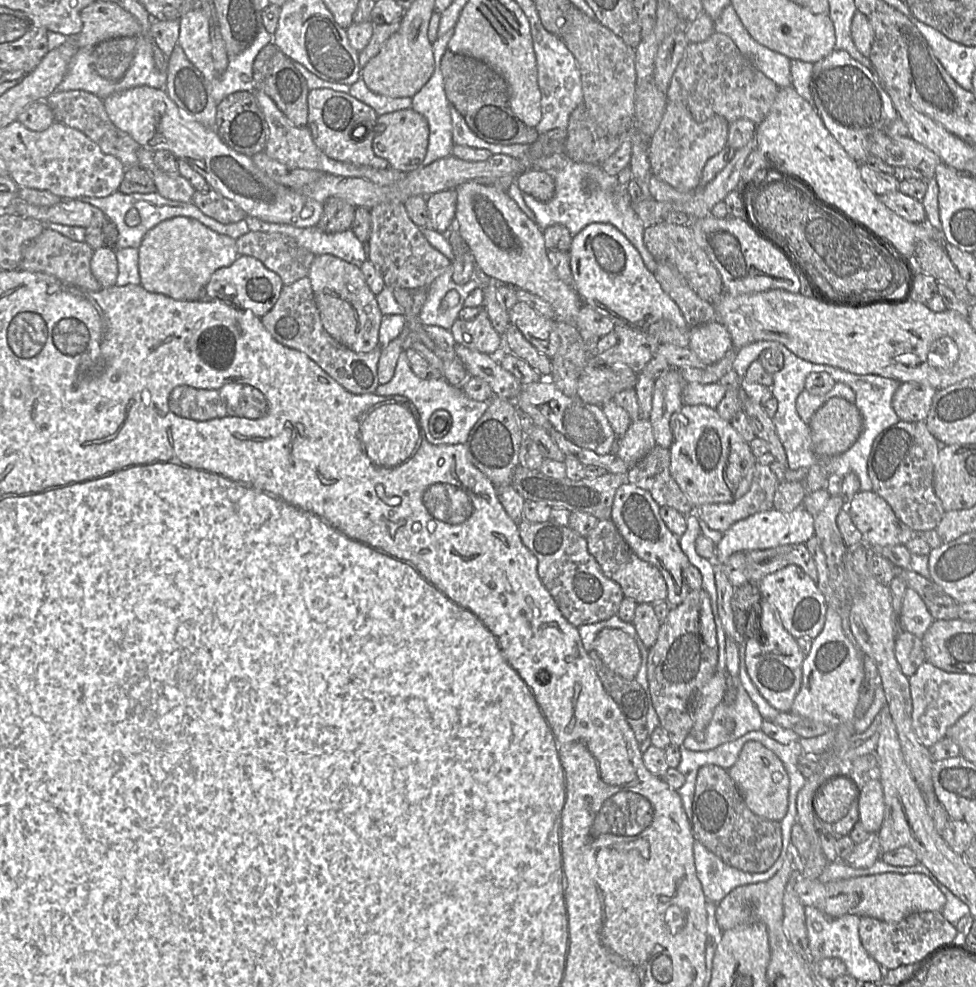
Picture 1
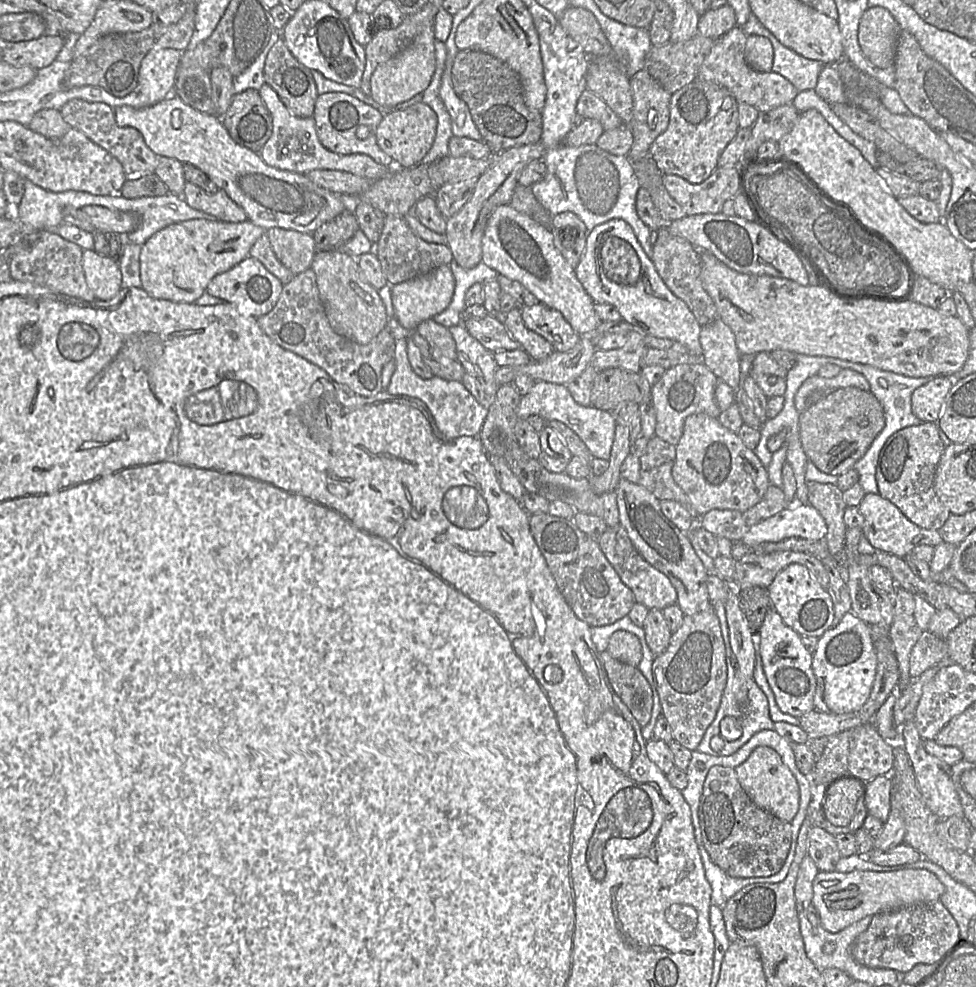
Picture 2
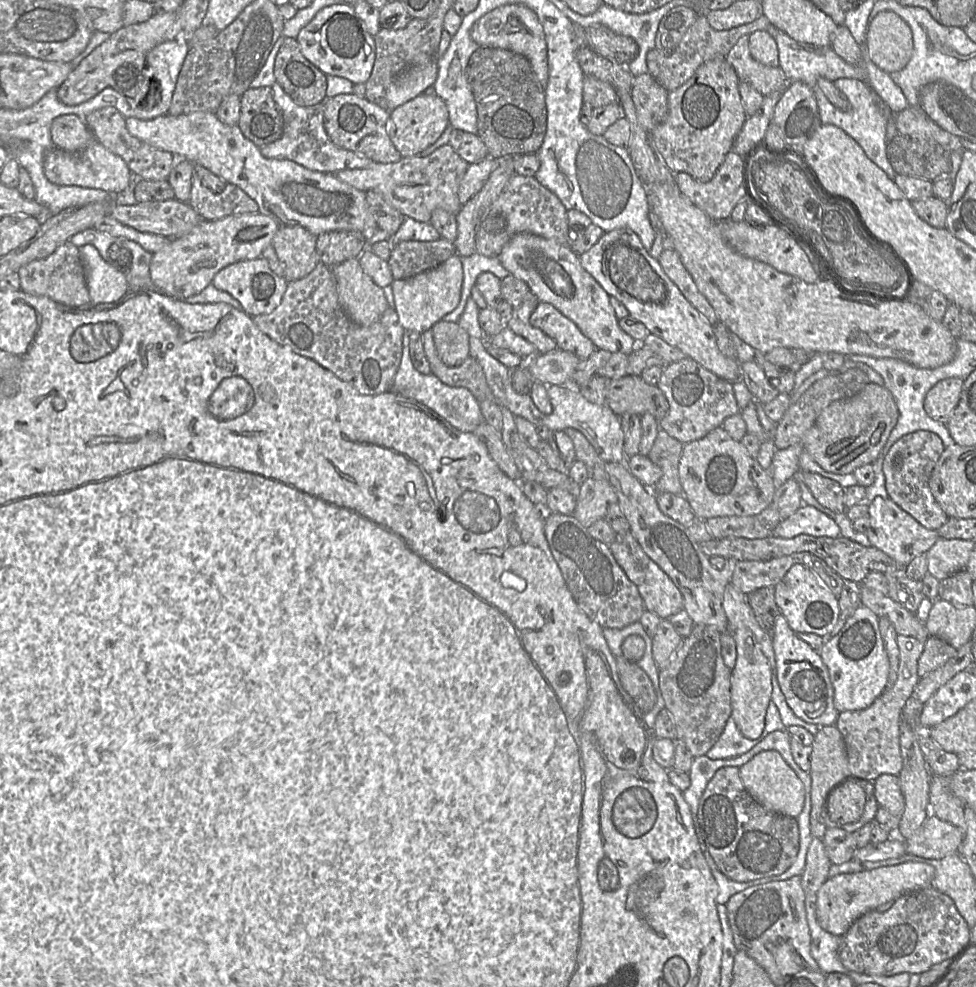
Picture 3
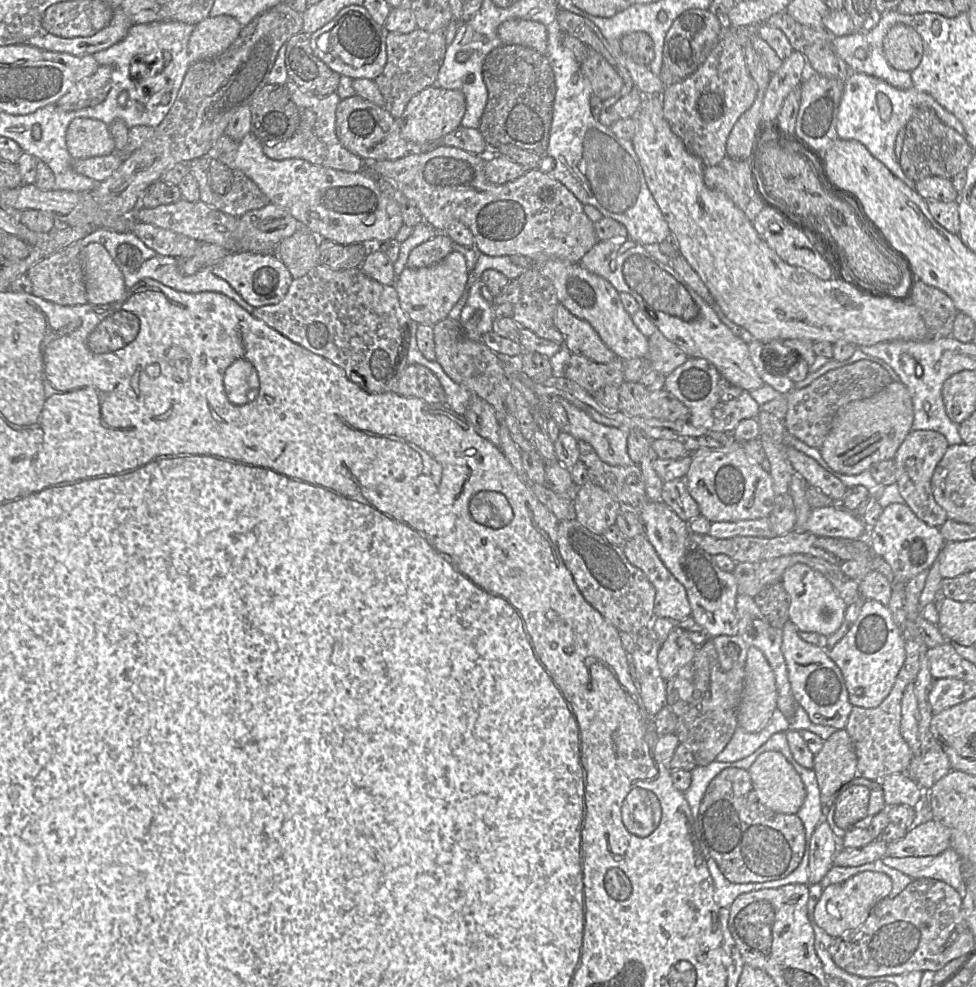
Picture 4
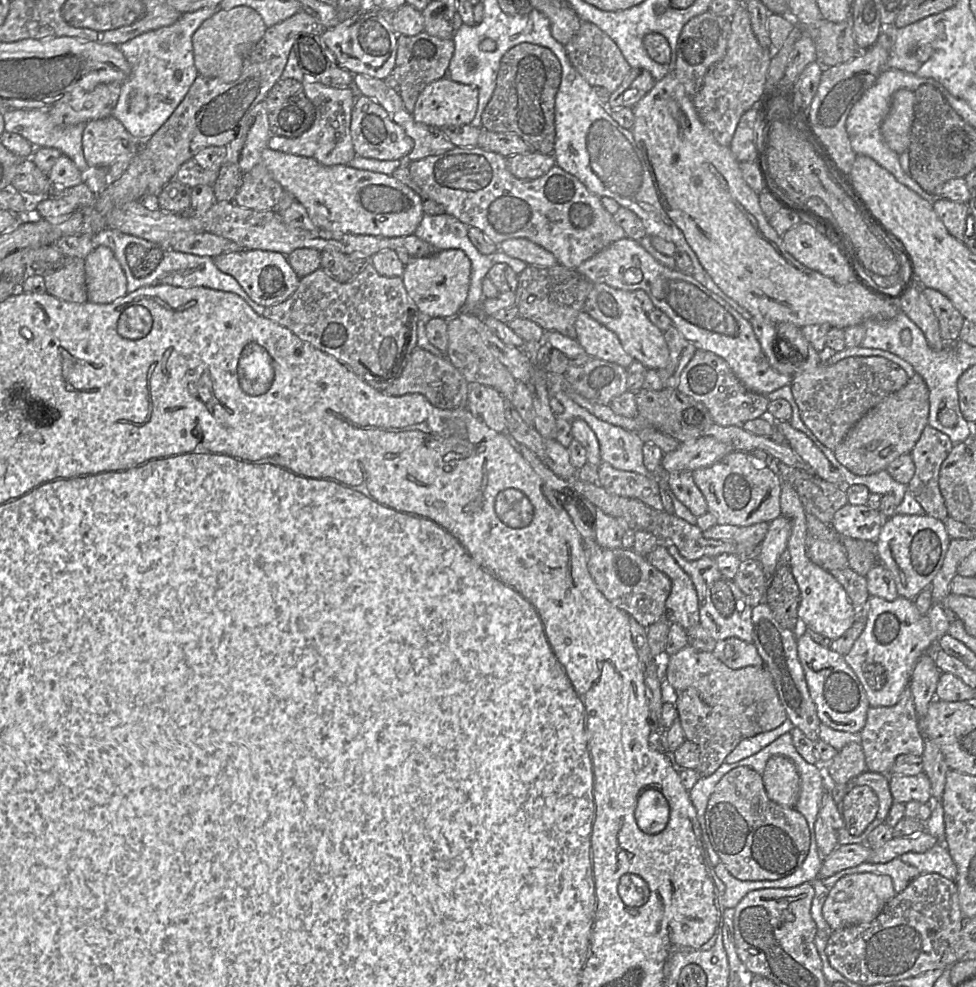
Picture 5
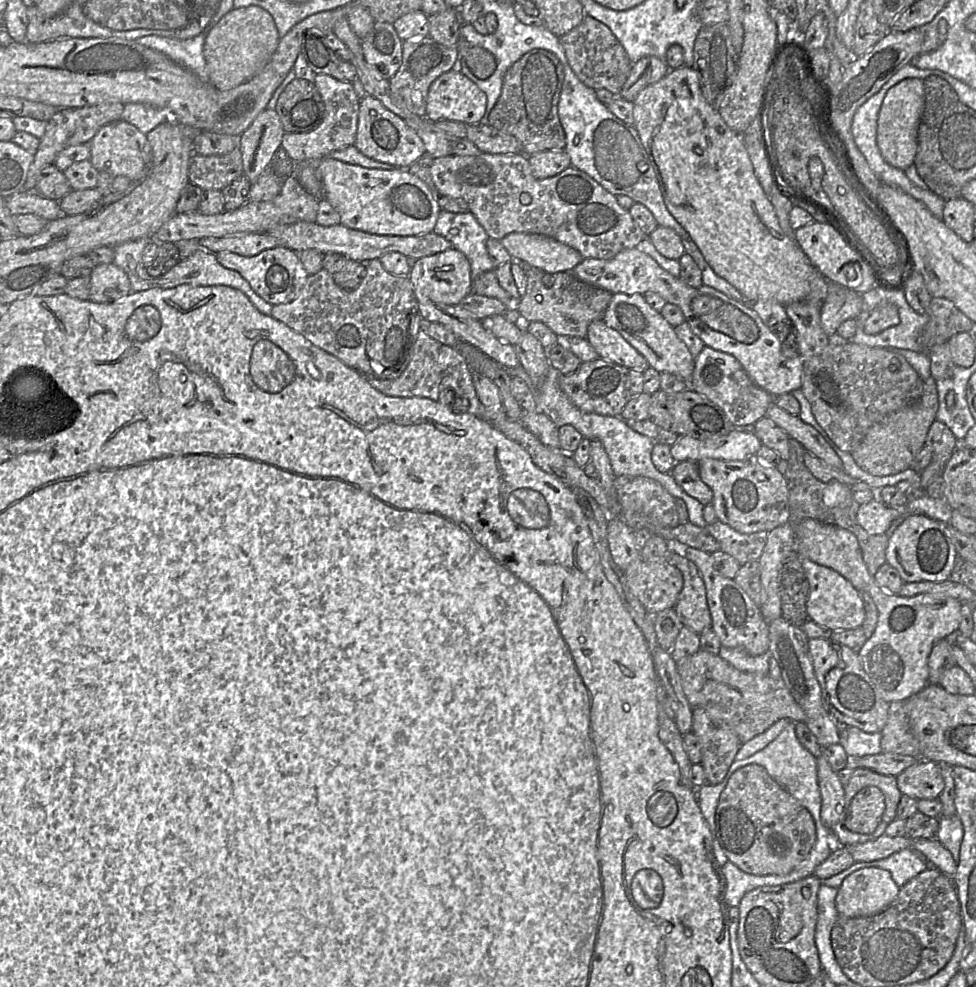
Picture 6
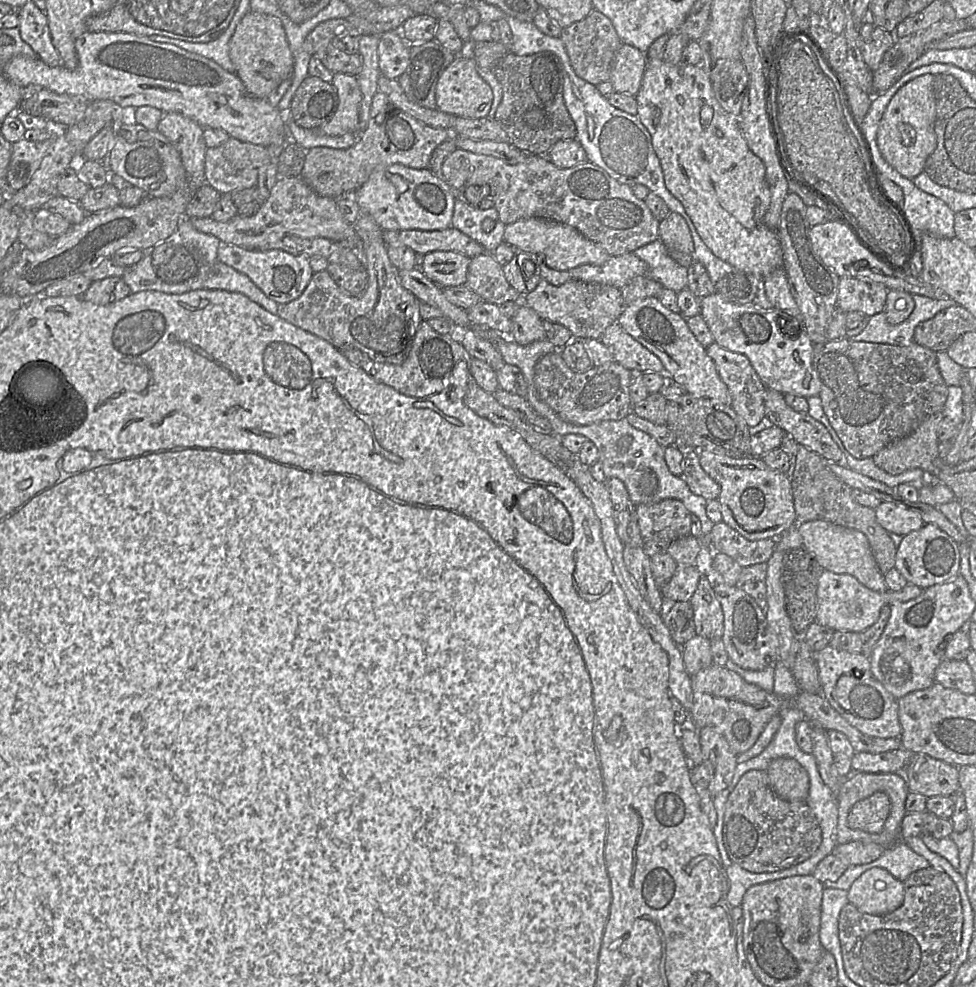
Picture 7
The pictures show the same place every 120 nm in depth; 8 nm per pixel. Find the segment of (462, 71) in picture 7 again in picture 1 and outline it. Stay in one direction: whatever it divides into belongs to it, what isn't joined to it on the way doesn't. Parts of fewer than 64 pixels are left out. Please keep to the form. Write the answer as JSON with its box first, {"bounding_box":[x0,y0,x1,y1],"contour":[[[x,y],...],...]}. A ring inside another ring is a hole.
{"bounding_box":[373,107,429,172],"contour":[[[411,107],[379,115],[373,131],[373,152],[376,156],[387,160],[390,168],[409,172],[422,166],[429,139],[429,126],[423,115]]]}

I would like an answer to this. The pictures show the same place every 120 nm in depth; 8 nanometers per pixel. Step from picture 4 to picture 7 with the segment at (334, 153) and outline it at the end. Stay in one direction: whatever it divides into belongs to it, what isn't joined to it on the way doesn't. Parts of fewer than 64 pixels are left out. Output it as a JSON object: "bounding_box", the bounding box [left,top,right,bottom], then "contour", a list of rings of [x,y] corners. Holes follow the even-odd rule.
{"bounding_box":[319,73,362,136],"contour":[[[335,73],[331,82],[337,89],[339,105],[330,121],[319,130],[328,136],[341,136],[346,133],[359,134],[359,110],[362,94],[356,76]]]}

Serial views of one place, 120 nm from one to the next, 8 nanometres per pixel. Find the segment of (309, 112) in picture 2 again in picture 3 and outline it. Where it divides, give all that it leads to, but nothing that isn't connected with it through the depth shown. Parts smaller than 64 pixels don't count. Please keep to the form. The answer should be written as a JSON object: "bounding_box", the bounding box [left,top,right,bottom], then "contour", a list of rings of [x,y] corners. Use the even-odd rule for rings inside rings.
{"bounding_box":[276,38,326,106],"contour":[[[285,38],[276,56],[276,83],[299,106],[313,106],[326,98],[326,74],[301,53],[296,38]]]}

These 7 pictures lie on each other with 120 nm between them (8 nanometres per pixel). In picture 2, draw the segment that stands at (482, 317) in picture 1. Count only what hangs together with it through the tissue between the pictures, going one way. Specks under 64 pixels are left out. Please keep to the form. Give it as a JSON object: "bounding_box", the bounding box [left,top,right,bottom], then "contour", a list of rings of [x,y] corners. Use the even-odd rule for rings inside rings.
{"bounding_box":[462,315,521,352],"contour":[[[491,315],[464,320],[462,325],[490,352],[521,348],[520,344],[509,334],[502,321]]]}

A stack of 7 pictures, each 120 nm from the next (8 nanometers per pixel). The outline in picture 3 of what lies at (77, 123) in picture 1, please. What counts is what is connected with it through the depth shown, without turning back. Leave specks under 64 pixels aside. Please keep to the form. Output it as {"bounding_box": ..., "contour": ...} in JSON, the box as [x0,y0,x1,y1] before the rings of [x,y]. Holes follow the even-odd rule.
{"bounding_box":[80,107,177,181],"contour":[[[105,107],[85,117],[80,117],[104,148],[119,156],[126,163],[135,180],[167,181],[177,161],[172,153],[156,149],[146,142],[131,135],[126,127],[125,117],[114,107]]]}

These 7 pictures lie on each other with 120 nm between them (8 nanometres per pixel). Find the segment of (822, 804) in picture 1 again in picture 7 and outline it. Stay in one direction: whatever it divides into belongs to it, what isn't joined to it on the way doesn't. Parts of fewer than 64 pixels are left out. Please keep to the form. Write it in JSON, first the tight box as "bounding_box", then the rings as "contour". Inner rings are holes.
{"bounding_box":[848,791,891,833],"contour":[[[881,791],[857,801],[848,815],[848,825],[852,829],[869,833],[880,833],[890,814],[891,801]]]}

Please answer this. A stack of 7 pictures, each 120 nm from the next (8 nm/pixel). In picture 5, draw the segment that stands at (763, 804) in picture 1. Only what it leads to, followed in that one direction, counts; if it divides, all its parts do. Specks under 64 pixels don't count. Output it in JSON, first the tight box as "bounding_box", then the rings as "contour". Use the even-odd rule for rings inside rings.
{"bounding_box":[761,755,800,806],"contour":[[[782,755],[770,757],[761,776],[772,801],[782,806],[796,806],[800,794],[800,777],[791,759]]]}

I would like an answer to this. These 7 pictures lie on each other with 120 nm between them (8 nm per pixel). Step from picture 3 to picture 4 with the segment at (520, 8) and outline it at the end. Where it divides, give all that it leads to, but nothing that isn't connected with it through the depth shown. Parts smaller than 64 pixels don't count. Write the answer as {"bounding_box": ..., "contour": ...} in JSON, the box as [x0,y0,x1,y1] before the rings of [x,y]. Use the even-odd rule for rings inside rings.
{"bounding_box":[497,19,547,55],"contour":[[[510,19],[498,27],[497,35],[502,45],[526,46],[542,55],[546,55],[547,30],[539,22]]]}

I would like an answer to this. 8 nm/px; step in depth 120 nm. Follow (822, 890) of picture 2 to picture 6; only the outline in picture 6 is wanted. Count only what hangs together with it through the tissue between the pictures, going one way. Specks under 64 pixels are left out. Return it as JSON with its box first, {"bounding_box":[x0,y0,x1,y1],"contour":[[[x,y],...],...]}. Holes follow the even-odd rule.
{"bounding_box":[836,868,899,916],"contour":[[[861,868],[848,875],[838,888],[836,909],[839,916],[874,916],[896,899],[899,890],[889,871]]]}

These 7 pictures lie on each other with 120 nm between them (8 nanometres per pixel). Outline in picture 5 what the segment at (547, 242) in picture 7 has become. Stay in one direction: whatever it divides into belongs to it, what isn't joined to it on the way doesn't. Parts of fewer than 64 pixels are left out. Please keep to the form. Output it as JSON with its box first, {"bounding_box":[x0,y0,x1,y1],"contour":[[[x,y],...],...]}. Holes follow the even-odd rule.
{"bounding_box":[499,238,558,267],"contour":[[[524,238],[505,240],[499,245],[499,250],[530,266],[553,267],[558,264],[551,252]]]}

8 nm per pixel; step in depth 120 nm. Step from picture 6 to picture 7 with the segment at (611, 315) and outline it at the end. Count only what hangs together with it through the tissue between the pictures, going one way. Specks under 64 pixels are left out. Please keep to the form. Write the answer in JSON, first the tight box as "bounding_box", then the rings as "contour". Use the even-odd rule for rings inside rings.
{"bounding_box":[617,297,730,405],"contour":[[[657,297],[640,299],[625,306],[617,323],[661,360],[665,373],[682,386],[686,393],[730,405],[728,388],[721,380],[706,348],[695,338],[687,320],[679,313],[667,309]]]}

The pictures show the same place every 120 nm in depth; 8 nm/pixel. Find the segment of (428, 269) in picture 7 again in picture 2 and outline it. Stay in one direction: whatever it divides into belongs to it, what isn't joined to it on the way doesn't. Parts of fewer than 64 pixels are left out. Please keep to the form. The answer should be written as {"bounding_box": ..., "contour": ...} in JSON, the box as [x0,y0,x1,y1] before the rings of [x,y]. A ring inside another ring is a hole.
{"bounding_box":[391,264,455,332],"contour":[[[449,264],[440,266],[426,275],[393,285],[391,298],[394,317],[406,330],[415,332],[421,322],[432,319],[449,306],[454,289],[455,279]]]}

